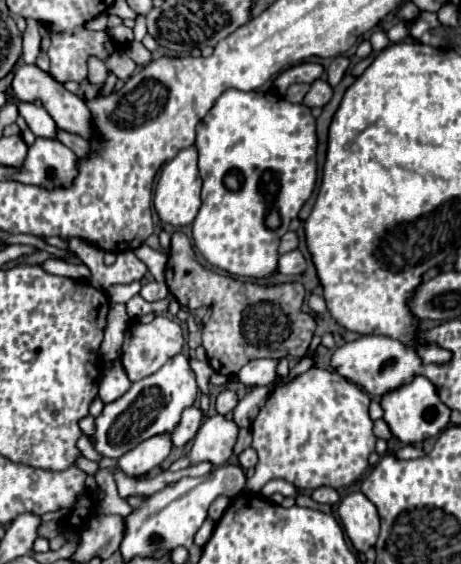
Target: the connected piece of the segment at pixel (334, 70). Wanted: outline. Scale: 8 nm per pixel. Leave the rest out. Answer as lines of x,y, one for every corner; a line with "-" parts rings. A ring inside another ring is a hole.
337,56
337,58
333,58
331,66
327,68
327,82
335,88
335,86
341,82
341,78
345,76
347,68
349,68
349,58
345,58
345,56

